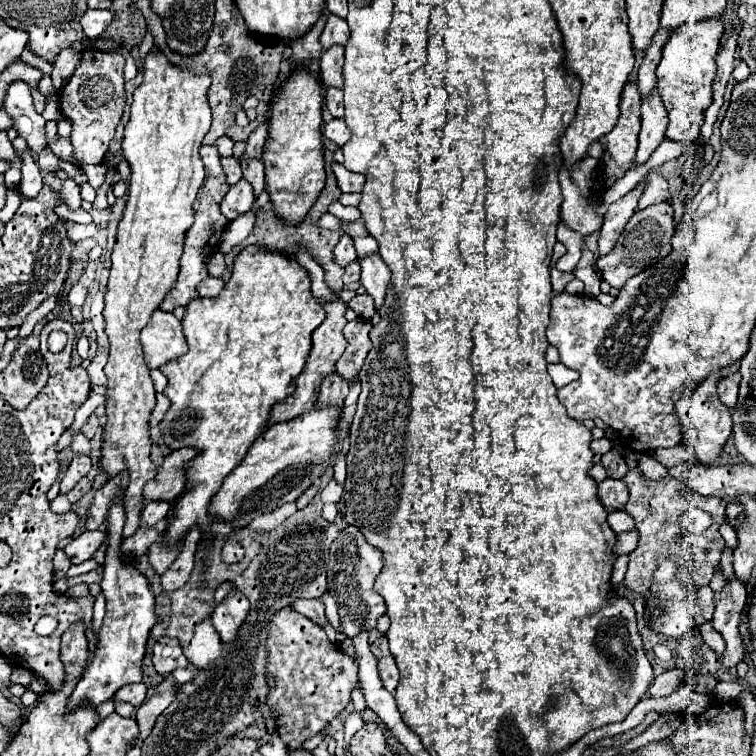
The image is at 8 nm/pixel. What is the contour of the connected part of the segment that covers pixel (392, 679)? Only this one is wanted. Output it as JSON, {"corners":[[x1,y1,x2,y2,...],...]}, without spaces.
{"corners":[[392,656,382,658,382,660,378,662,378,670,380,670,380,680,382,680,384,688,394,694,394,690,396,690,396,686,398,686,398,666,396,666,394,658,392,658]]}

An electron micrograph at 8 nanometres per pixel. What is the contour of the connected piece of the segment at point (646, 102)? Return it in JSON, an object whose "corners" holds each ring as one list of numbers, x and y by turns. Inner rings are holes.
{"corners":[[656,88,650,92,650,96,642,98,640,120,641,129,640,136,638,136,640,144,638,144,638,152,636,152,636,164,646,162,650,158,650,154,662,144,664,132,668,126,666,108,664,108,662,98]]}

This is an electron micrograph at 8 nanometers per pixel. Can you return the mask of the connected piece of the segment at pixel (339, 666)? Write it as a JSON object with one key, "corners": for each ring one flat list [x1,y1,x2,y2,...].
{"corners":[[284,608,270,622,268,632,268,652,270,652,270,706,274,714,280,714,278,724,280,732,288,736,288,748,300,748,308,738,316,736,334,716,338,716,350,702,350,692,354,682,358,680,358,664,342,652,336,652,326,632,316,626,312,620,304,618,292,608]]}

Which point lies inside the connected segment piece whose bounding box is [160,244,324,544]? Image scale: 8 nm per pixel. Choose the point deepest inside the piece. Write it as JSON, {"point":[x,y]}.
{"point":[246,346]}

